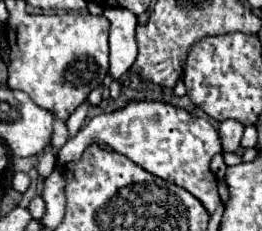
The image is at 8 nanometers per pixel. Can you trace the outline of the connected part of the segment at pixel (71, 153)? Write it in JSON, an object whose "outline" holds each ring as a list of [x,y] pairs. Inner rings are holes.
{"outline":[[[132,101],[116,113],[102,113],[94,117],[84,129],[78,131],[76,137],[70,137],[66,145],[62,145],[56,153],[56,165],[62,169],[66,163],[78,161],[82,157],[82,151],[94,143],[108,145],[110,149],[126,155],[152,175],[186,189],[198,201],[202,201],[210,215],[216,211],[220,197],[216,177],[210,171],[210,159],[222,149],[216,129],[206,119],[194,119],[188,111],[166,103]]]}

